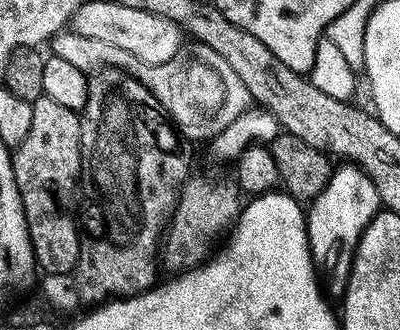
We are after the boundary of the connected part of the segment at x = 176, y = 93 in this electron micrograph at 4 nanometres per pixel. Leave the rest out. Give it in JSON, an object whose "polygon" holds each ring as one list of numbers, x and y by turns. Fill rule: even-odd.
{"polygon":[[63,29,49,40,50,55,64,57,64,61,76,65,76,69,93,73,101,71,103,67,118,67,135,75,141,83,156,97,156,101,166,112,169,122,176,128,179,136,186,139,206,139,212,141,232,121,251,110,252,100,244,81,236,77,236,69,216,53,208,45,197,41,185,44,175,59,163,63,141,63,132,53,119,49,105,41,92,37,80,37,73,29]]}

